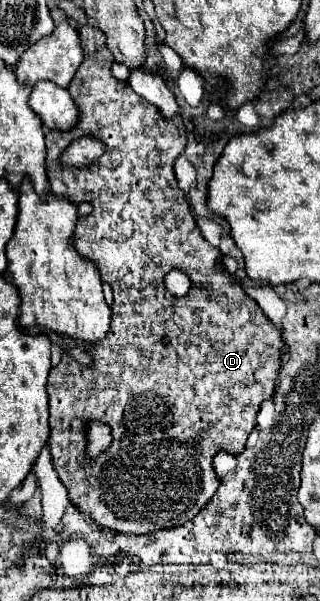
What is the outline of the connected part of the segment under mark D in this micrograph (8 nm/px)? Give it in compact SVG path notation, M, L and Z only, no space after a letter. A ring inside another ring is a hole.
M87 25L79 29L79 37L81 37L81 47L83 47L83 65L79 67L73 83L69 85L69 93L75 99L75 103L79 105L81 111L81 121L75 129L71 131L49 131L45 135L45 143L47 143L47 177L49 177L49 185L51 191L60 196L64 196L71 202L79 204L87 201L93 205L91 215L87 217L79 217L75 231L73 231L73 241L71 245L75 247L75 251L85 259L85 261L93 261L101 273L101 281L109 283L113 293L115 293L115 303L111 307L113 311L113 321L111 321L111 331L105 339L105 343L101 343L101 347L97 347L97 351L87 351L87 355L93 359L93 365L81 365L77 363L67 351L61 357L61 363L51 369L49 373L49 381L47 381L47 393L49 393L49 425L51 425L51 437L49 437L49 451L51 451L51 459L53 459L53 467L61 479L61 483L65 485L65 489L69 491L69 501L81 511L87 513L91 519L95 519L97 523L101 523L103 527L115 529L119 533L129 533L129 535L145 535L145 533L153 533L153 531L161 531L161 529L173 529L179 527L187 521L191 521L215 495L217 487L221 485L219 477L213 471L213 457L219 451L227 451L231 455L239 455L245 449L245 441L249 437L249 433L253 431L253 427L257 425L255 417L263 405L263 401L273 397L275 391L275 379L281 367L281 357L283 357L283 339L281 339L281 331L265 317L265 313L261 311L261 307L245 293L245 289L241 287L241 283L229 275L227 271L221 269L221 251L217 247L213 247L209 241L205 241L205 237L201 235L195 217L189 209L189 201L185 197L185 193L179 189L175 173L173 173L173 163L179 157L179 153L183 153L185 149L185 127L179 115L175 115L173 119L163 119L159 109L155 105L151 105L149 101L145 101L143 97L139 97L129 83L119 81L111 75L109 67L113 63L113 55L109 53L109 49L105 47L105 35L101 35L101 29L95 25ZM81 137L93 137L97 141L101 141L105 145L105 153L85 165L85 167L73 167L73 165L63 165L61 163L61 153L65 151L65 147L69 147L75 139ZM171 269L181 269L189 279L191 279L191 291L185 297L175 297L171 295L165 285L163 285L163 277L171 271ZM85 419L101 419L103 423L109 423L113 429L113 447L109 447L109 451L101 457L97 457L97 461L89 463L85 459Z

